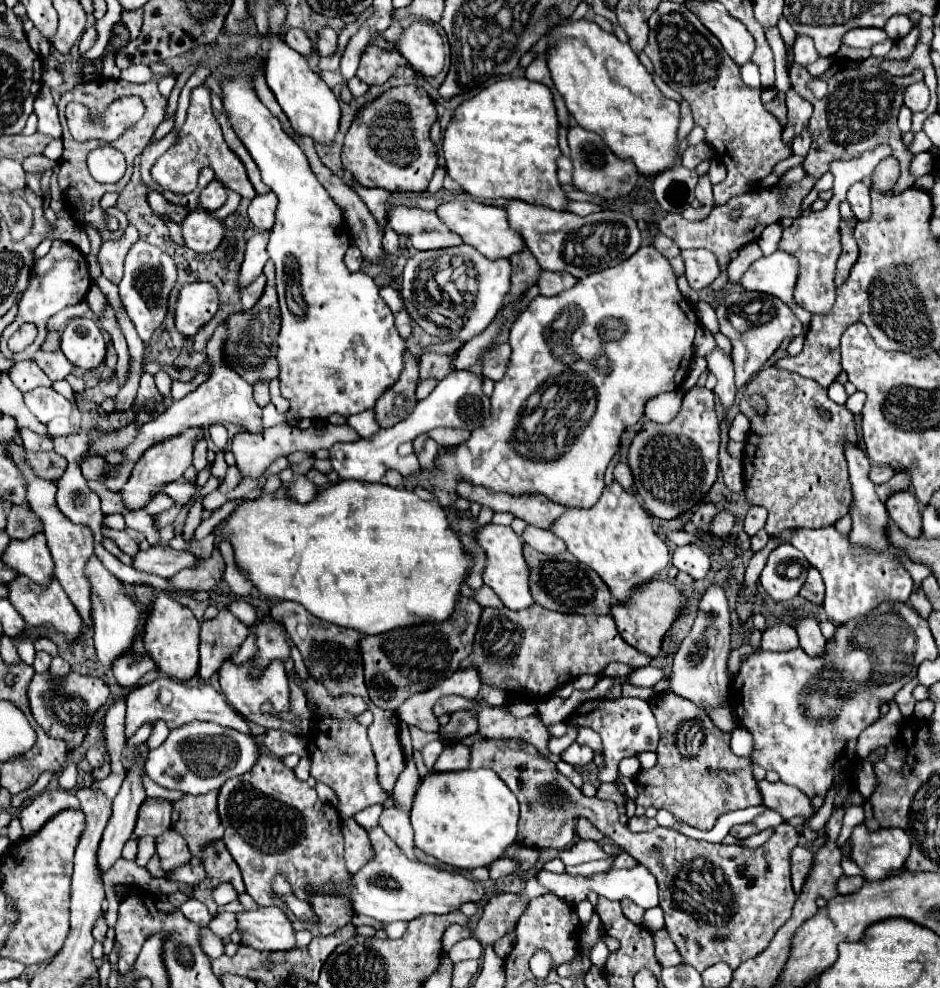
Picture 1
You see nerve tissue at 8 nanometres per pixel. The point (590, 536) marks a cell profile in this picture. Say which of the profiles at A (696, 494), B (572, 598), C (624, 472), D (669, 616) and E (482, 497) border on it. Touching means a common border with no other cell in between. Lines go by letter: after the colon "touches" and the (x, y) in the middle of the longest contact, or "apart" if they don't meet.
A: touches (643, 506)
B: touches (593, 571)
C: touches (620, 485)
D: touches (632, 595)
E: touches (557, 519)

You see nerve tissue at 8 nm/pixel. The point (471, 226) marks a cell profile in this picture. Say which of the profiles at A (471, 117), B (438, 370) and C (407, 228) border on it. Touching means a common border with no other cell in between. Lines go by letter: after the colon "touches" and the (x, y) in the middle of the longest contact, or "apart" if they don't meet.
A: touches (477, 199)
B: apart
C: touches (447, 225)

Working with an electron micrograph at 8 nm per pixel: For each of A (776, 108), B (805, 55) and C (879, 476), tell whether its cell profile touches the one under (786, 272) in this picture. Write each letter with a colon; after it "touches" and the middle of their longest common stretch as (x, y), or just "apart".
A: apart
B: apart
C: apart

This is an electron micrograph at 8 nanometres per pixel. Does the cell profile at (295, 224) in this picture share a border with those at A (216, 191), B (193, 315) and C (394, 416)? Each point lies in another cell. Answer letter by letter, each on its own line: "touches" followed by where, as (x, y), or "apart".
A: apart
B: apart
C: touches (394, 383)

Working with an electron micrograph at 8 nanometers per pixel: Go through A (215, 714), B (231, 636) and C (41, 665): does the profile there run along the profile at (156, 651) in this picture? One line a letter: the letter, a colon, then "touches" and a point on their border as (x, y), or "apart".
A: touches (173, 678)
B: touches (198, 649)
C: apart

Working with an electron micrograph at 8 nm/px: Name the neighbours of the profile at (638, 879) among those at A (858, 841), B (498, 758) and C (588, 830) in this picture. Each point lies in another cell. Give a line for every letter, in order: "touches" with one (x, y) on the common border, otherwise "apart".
A: apart
B: touches (655, 879)
C: apart

